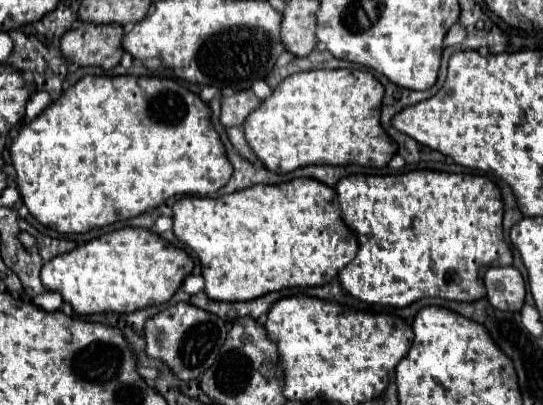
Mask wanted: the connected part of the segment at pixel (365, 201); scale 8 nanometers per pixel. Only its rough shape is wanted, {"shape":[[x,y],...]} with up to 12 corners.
{"shape":[[440,171],[347,175],[367,305],[477,301],[511,265],[499,187]]}

